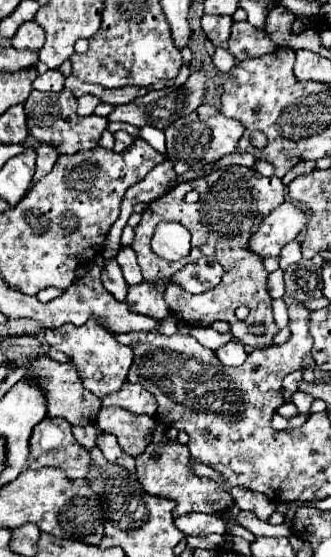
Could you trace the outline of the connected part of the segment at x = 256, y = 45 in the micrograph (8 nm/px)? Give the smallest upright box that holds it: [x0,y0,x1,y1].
[229,21,277,61]

